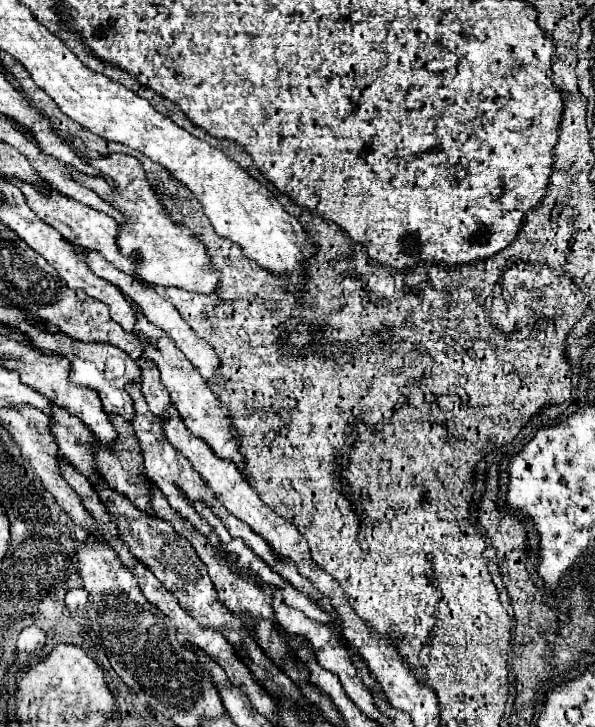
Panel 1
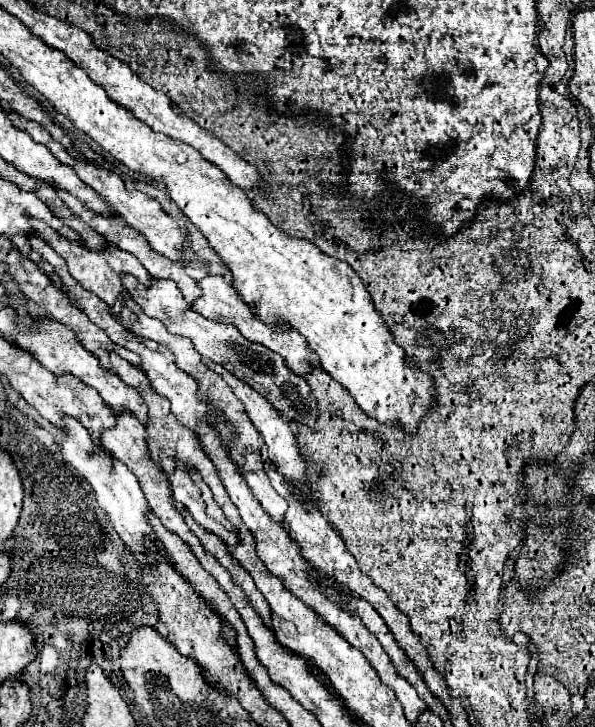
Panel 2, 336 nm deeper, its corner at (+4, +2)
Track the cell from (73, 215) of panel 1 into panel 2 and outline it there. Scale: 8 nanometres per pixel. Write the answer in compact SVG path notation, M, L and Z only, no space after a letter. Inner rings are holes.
M126 274L124 288L128 290L132 300L142 308L142 312L146 316L160 320L170 334L190 338L192 344L196 346L196 350L204 358L224 366L230 374L234 374L236 378L244 380L248 386L252 386L258 394L262 394L272 404L272 408L276 408L280 412L282 418L286 418L290 422L306 424L308 428L316 430L318 404L310 392L308 382L304 378L296 378L296 374L292 374L292 370L288 370L284 366L284 360L276 352L272 352L266 346L260 346L256 342L248 342L232 326L224 326L220 322L212 322L212 320L206 320L204 316L196 314L188 306L188 302L184 302L184 296L180 294L178 286L172 280L152 280L152 290L140 290L140 282L136 282L136 278L128 278L128 274Z

